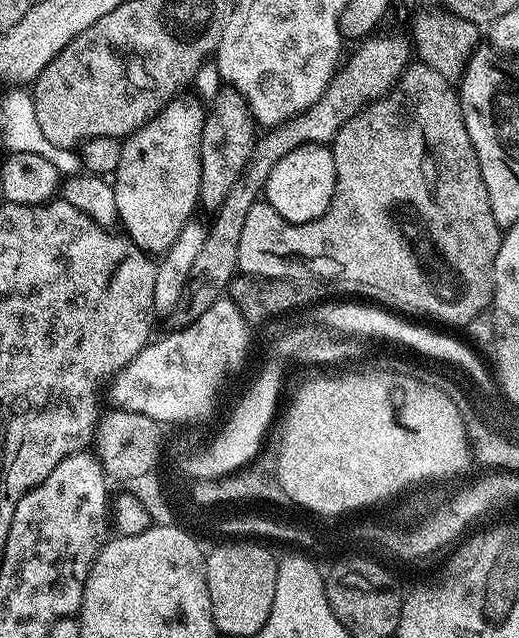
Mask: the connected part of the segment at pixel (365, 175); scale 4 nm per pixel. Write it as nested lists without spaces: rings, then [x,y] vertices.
[[[422,63],[409,65],[399,82],[384,97],[353,115],[349,123],[339,128],[329,148],[335,164],[335,190],[329,207],[317,219],[293,223],[285,220],[266,200],[252,200],[249,215],[245,218],[245,227],[241,227],[241,243],[237,249],[236,263],[240,274],[247,273],[243,275],[259,279],[263,273],[280,273],[279,265],[283,265],[283,269],[291,269],[291,265],[307,265],[307,269],[311,269],[311,276],[323,282],[329,279],[344,279],[361,283],[369,290],[372,302],[397,314],[410,315],[415,319],[436,317],[447,325],[467,325],[486,305],[488,308],[492,304],[495,295],[495,260],[503,242],[503,233],[497,219],[493,219],[493,207],[489,207],[489,191],[485,191],[485,179],[481,175],[479,160],[469,139],[469,131],[465,127],[456,86],[447,81],[445,75]]]

